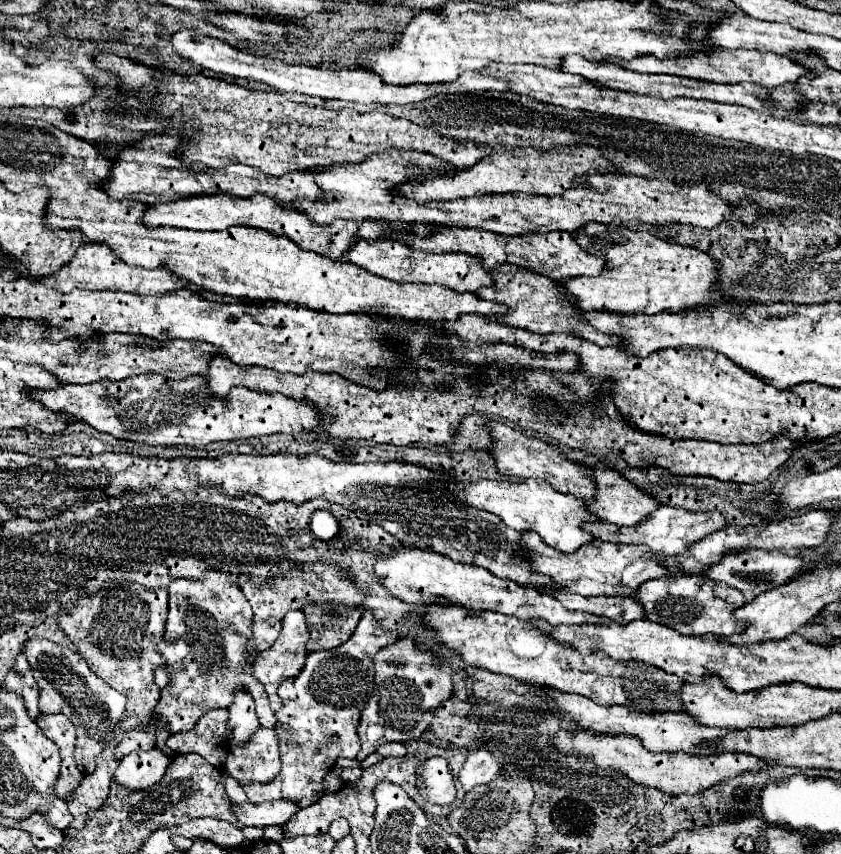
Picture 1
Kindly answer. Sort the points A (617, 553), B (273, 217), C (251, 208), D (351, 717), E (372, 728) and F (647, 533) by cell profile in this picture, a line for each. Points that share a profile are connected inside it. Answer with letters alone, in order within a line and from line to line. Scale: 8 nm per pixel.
A
B C
D
E
F

